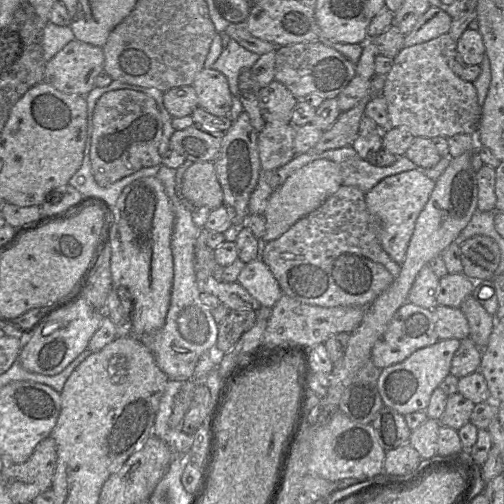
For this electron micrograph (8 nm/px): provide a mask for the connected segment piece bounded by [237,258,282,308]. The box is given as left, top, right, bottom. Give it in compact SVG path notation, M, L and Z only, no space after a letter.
M260 258L245 264L237 282L264 307L272 308L282 295L278 281Z

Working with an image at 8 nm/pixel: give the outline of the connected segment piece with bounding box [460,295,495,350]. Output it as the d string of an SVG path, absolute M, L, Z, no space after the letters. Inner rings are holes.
M472 295L463 300L460 309L469 323L470 338L483 350L492 333L495 316L490 315Z

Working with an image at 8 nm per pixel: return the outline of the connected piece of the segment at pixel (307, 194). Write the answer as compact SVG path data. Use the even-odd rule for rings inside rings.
M327 159L315 160L295 171L272 193L268 200L263 214L265 233L260 239L262 243L279 238L298 220L316 210L341 186L342 175L339 165Z

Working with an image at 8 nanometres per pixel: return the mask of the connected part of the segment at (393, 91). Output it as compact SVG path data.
M447 33L404 47L393 58L393 66L386 75L381 92L387 102L391 128L406 128L414 137L429 139L449 138L457 134L476 136L482 107L478 104L473 83L456 76L448 66L448 59L455 59L456 50L457 41Z

